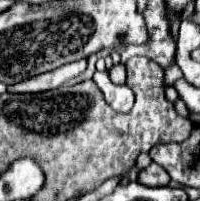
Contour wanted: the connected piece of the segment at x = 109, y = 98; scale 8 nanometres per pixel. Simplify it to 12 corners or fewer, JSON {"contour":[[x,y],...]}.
{"contour":[[103,71],[93,75],[105,101],[121,113],[133,107],[133,91],[113,85]]}

